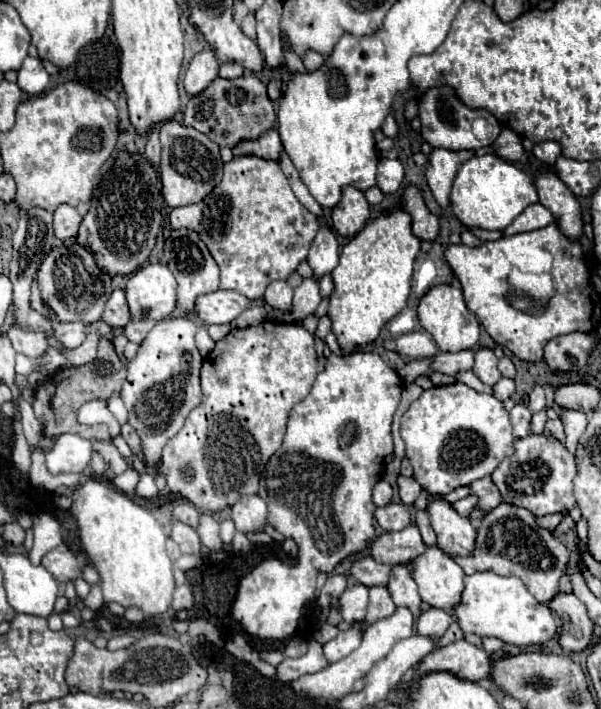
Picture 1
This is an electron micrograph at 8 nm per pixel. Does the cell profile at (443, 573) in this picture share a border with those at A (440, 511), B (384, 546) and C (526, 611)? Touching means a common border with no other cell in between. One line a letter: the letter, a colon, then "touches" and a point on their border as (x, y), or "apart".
A: touches (443, 550)
B: touches (420, 555)
C: touches (461, 595)

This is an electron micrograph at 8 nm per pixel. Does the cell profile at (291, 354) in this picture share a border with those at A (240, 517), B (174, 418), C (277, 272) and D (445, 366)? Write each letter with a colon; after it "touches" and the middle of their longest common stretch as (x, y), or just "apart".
A: touches (241, 497)
B: touches (183, 425)
C: apart
D: apart

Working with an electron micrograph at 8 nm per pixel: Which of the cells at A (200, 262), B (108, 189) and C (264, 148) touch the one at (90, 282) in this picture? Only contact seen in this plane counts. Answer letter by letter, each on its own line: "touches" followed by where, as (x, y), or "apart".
A: apart
B: touches (94, 259)
C: apart

